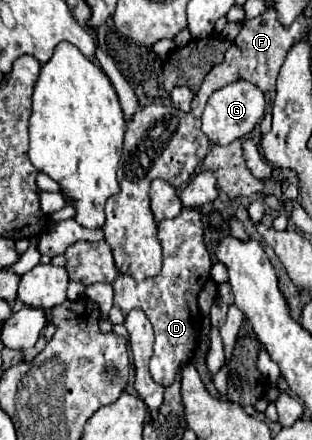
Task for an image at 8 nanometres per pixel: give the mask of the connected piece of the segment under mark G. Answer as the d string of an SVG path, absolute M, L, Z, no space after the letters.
M239 80L239 82L227 84L225 88L217 90L209 98L209 102L205 106L205 112L203 112L203 134L213 144L227 146L237 138L245 138L259 124L259 120L263 116L265 116L265 96L263 96L263 92L255 84Z

